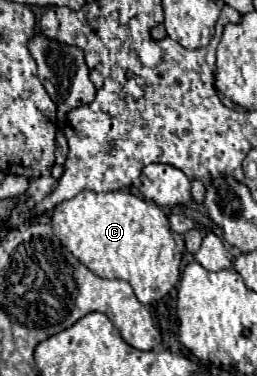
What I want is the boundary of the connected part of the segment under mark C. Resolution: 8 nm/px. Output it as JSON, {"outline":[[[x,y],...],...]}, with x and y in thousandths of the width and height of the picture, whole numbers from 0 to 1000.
{"outline":[[[323,505],[276,532],[214,548],[198,601],[237,649],[362,729],[393,739],[494,745],[549,809],[626,798],[704,729],[712,628],[673,617],[634,559],[510,511],[377,516]]]}

